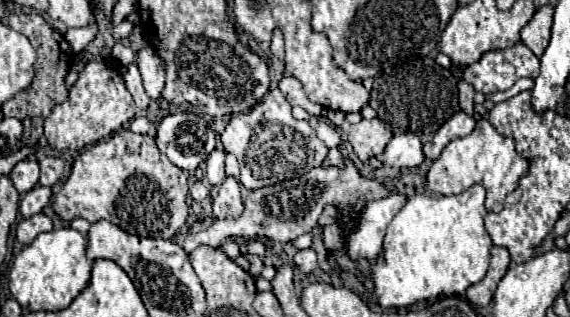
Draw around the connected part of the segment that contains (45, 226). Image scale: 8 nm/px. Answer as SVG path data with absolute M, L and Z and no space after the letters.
M38 213L38 215L30 217L30 219L20 221L20 225L16 229L16 237L18 237L20 243L28 245L28 243L34 241L36 235L40 235L44 231L52 231L52 219L46 217L44 213Z

